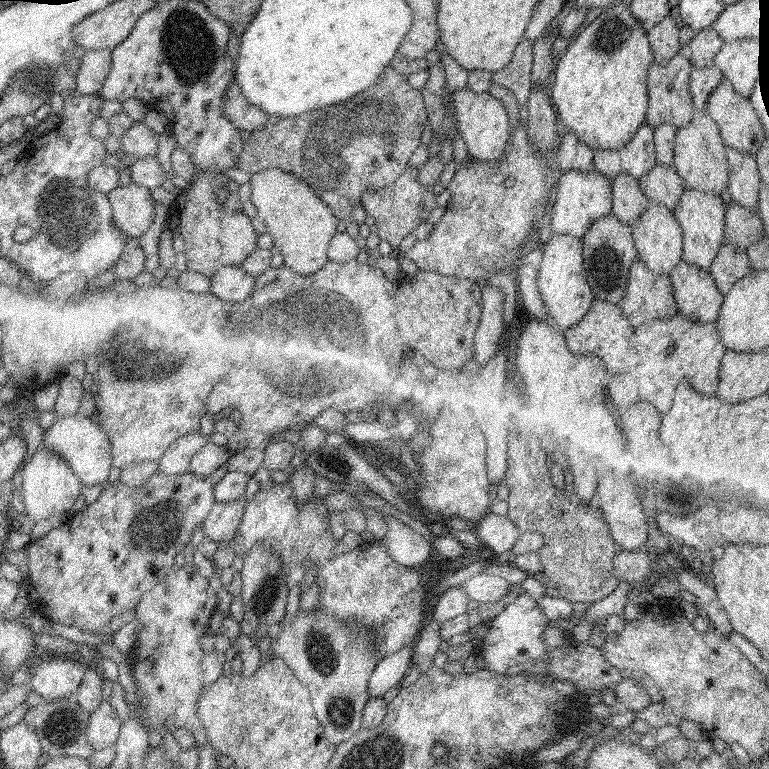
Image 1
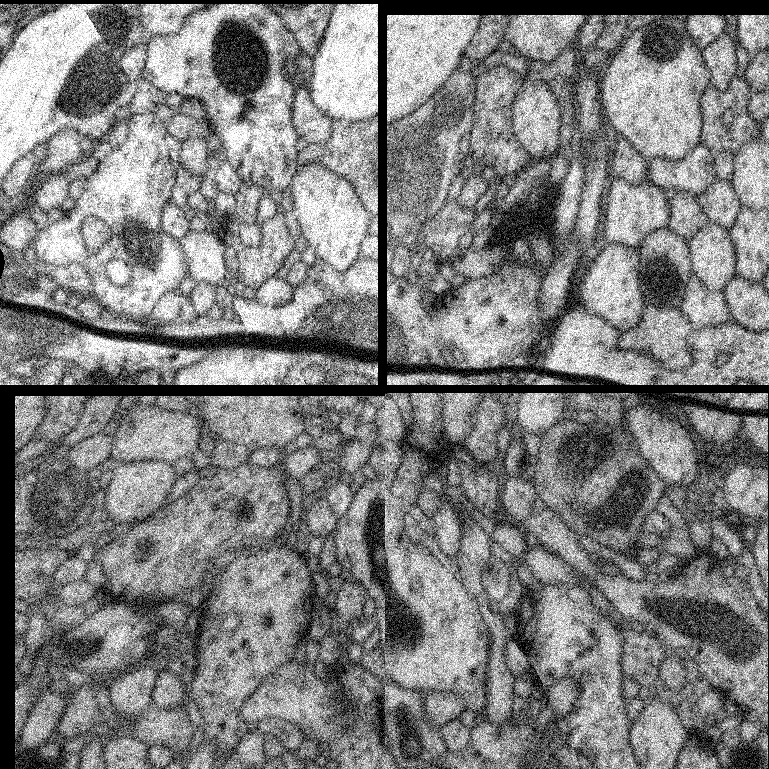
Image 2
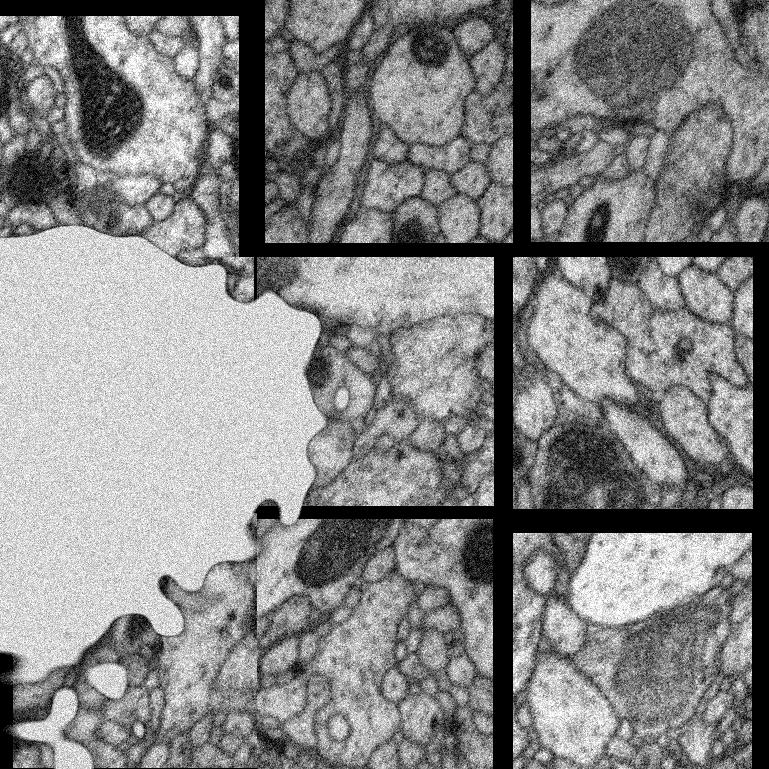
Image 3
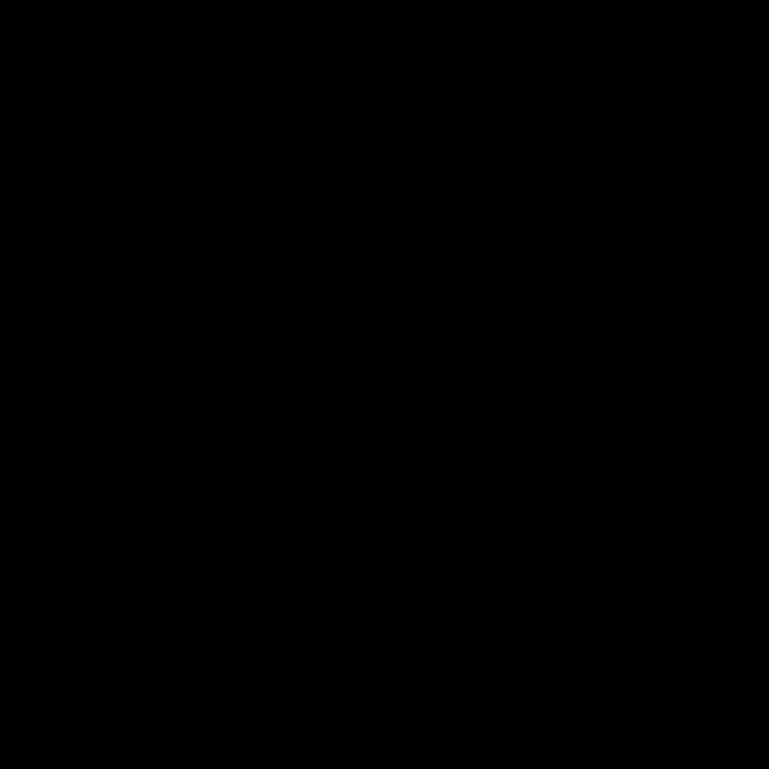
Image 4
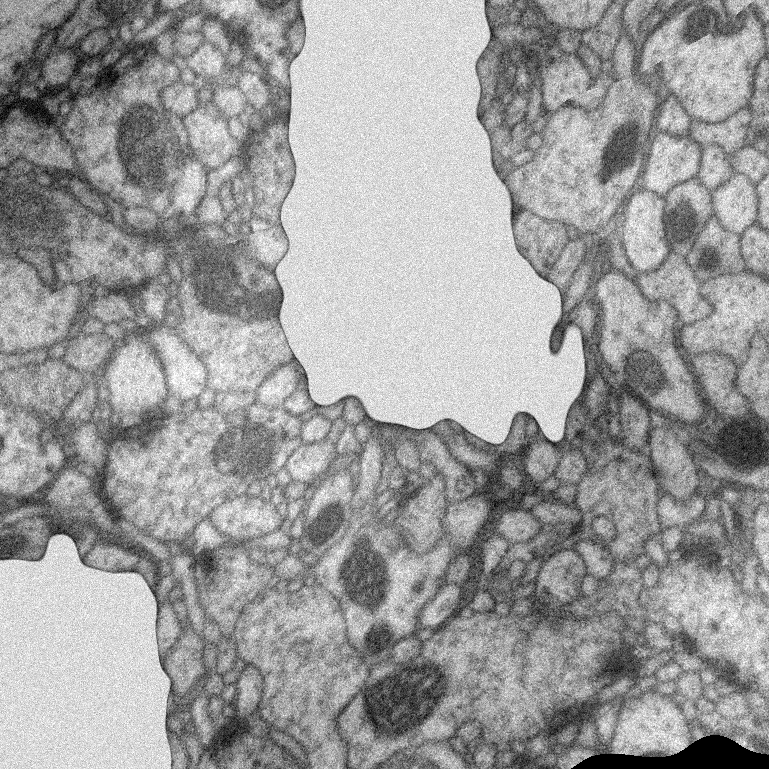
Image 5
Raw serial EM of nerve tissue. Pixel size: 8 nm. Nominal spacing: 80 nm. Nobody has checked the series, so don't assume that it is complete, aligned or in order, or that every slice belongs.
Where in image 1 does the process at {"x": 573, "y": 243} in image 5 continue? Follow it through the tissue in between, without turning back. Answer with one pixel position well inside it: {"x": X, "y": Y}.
{"x": 490, "y": 331}

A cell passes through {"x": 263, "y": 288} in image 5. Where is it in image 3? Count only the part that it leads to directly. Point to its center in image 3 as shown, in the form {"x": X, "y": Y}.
{"x": 438, "y": 363}

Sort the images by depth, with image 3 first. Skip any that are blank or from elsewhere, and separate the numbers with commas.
3, 2, 1, 5

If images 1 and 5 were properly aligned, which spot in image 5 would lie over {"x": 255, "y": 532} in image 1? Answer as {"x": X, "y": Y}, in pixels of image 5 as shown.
{"x": 331, "y": 477}

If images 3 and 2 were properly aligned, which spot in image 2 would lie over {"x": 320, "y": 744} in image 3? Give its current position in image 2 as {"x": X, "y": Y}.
{"x": 104, "y": 290}

